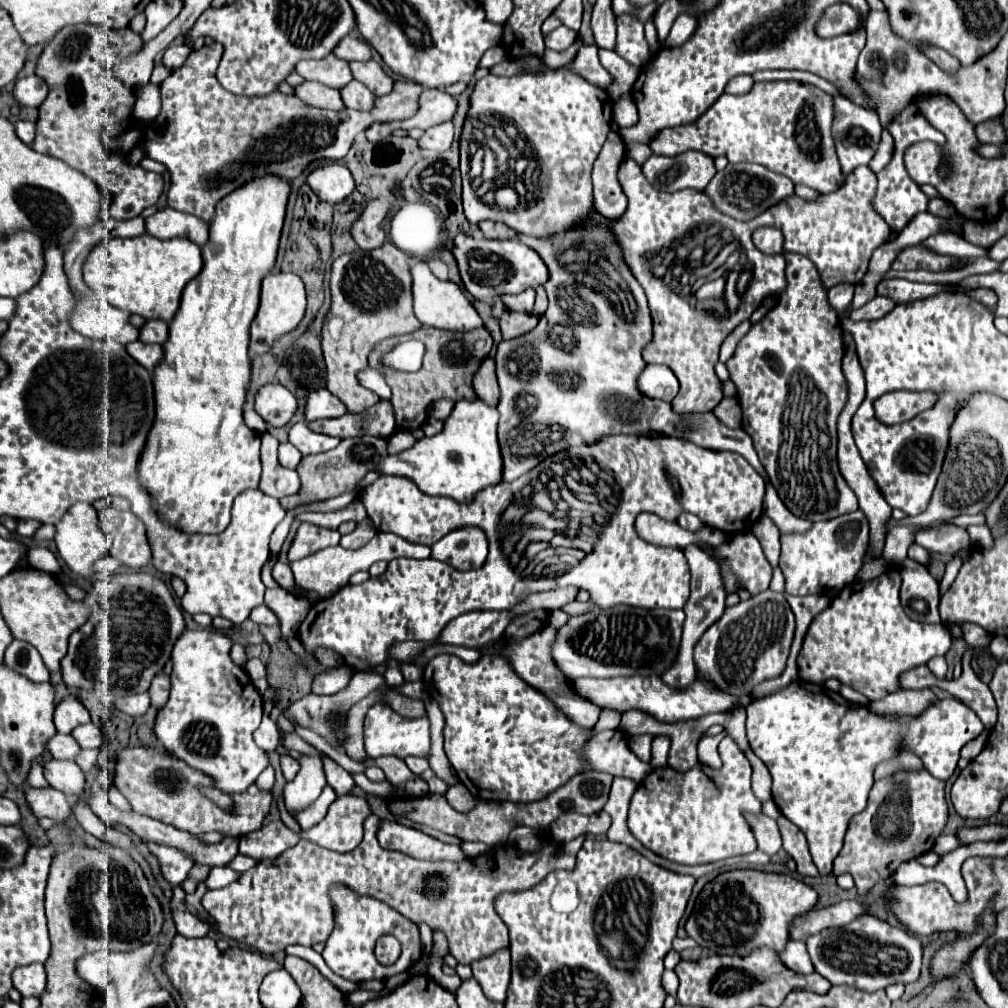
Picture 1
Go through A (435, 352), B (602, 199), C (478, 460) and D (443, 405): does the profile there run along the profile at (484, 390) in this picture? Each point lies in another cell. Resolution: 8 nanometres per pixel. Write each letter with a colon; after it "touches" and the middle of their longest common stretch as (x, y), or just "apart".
A: touches (474, 375)
B: touches (498, 382)
C: touches (486, 403)
D: apart

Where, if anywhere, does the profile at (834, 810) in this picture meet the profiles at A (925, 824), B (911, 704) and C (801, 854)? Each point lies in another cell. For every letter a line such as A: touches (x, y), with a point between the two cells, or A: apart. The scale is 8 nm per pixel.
A: touches (848, 825)
B: touches (903, 714)
C: touches (806, 842)

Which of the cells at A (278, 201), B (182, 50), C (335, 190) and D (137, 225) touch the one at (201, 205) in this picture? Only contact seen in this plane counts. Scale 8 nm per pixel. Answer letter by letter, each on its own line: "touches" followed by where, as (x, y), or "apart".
A: touches (245, 182)
B: touches (184, 63)
C: touches (332, 161)
D: apart

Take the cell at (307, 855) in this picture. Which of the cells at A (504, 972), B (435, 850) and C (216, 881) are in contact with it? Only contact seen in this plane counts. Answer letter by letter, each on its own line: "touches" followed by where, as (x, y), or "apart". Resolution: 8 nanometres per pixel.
A: touches (488, 956)
B: touches (411, 856)
C: touches (227, 884)

